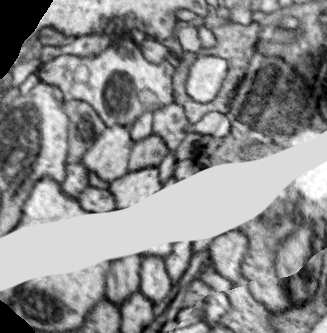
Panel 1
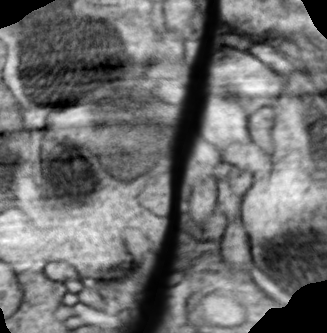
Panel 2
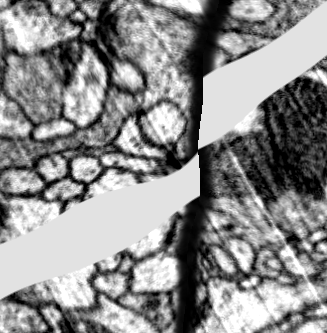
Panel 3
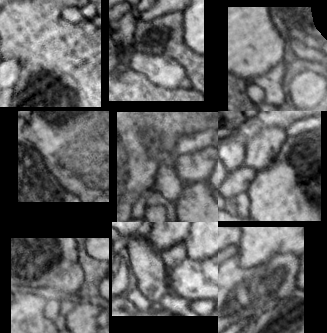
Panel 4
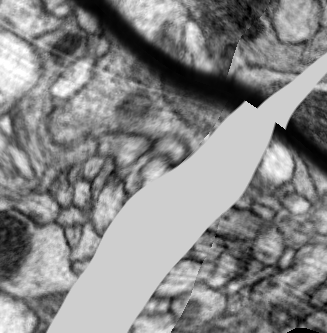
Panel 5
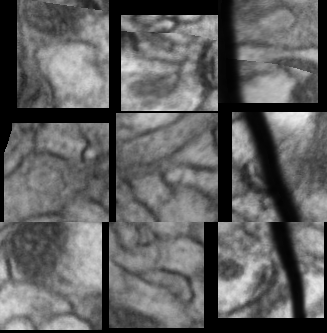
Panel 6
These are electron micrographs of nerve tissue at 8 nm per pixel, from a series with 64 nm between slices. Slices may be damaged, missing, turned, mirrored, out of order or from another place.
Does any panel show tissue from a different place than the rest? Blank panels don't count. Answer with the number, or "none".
none

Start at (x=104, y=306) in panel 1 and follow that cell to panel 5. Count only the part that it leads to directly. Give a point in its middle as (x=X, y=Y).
(x=45, y=209)

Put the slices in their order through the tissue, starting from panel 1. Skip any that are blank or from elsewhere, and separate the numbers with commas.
1, 3, 6, 2, 4, 5

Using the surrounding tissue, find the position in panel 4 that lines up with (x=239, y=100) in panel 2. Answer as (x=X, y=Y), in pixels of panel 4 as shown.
(x=212, y=255)

